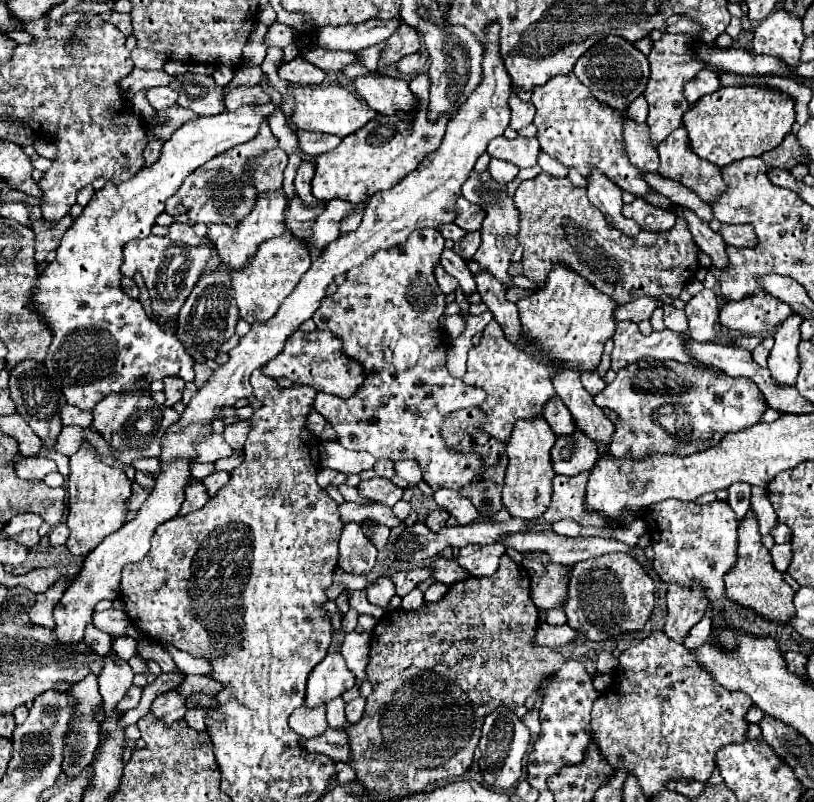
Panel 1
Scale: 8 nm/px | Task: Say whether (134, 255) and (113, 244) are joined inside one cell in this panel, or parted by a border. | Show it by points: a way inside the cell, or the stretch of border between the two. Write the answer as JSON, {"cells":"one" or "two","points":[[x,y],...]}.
{"cells":"two","points":[[122,277],[120,269],[124,262],[123,248],[125,247],[125,244],[134,239],[147,238],[147,236],[150,236],[152,234]]}

